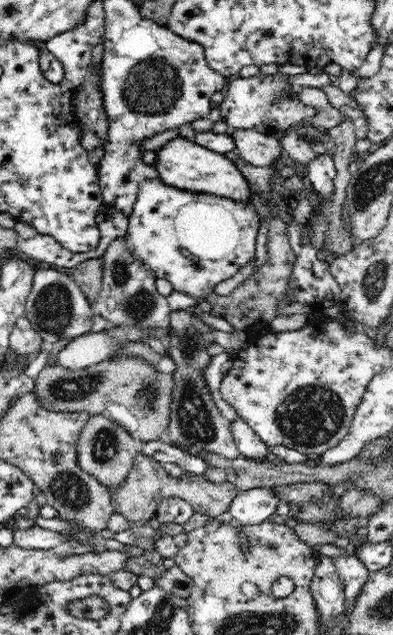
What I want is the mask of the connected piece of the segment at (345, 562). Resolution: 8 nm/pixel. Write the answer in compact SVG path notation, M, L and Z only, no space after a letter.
M355 555L335 557L333 563L344 584L345 608L349 611L357 601L357 596L361 594L361 588L367 582L370 572Z

